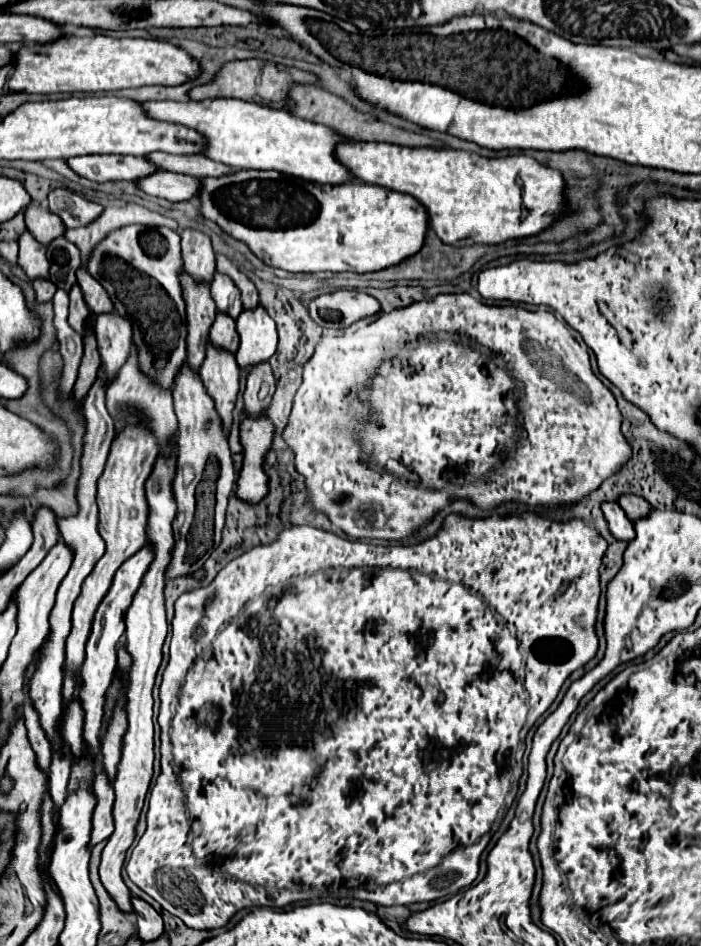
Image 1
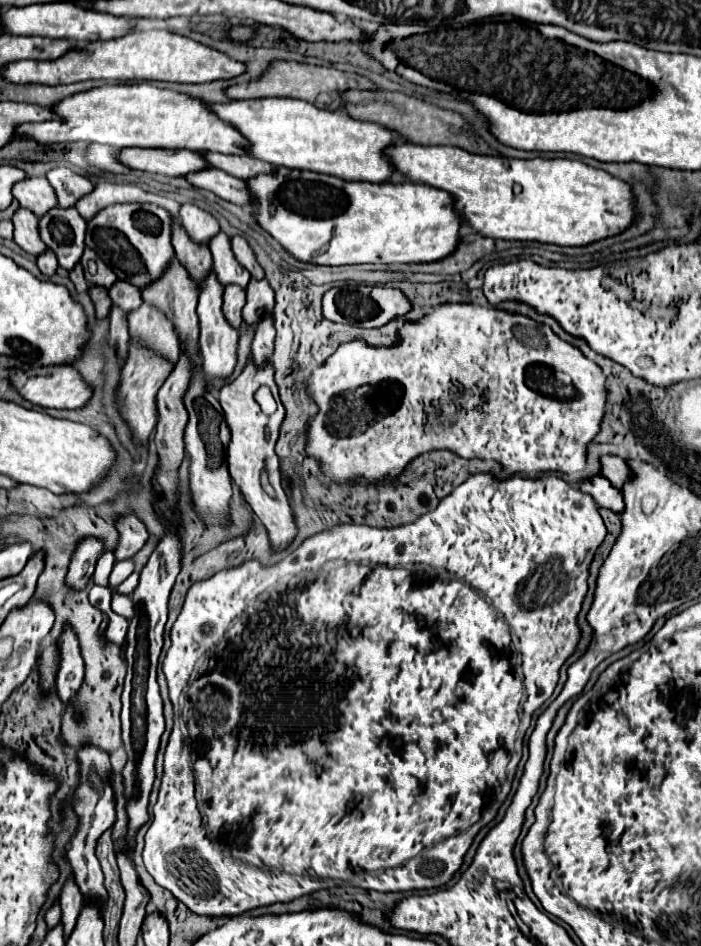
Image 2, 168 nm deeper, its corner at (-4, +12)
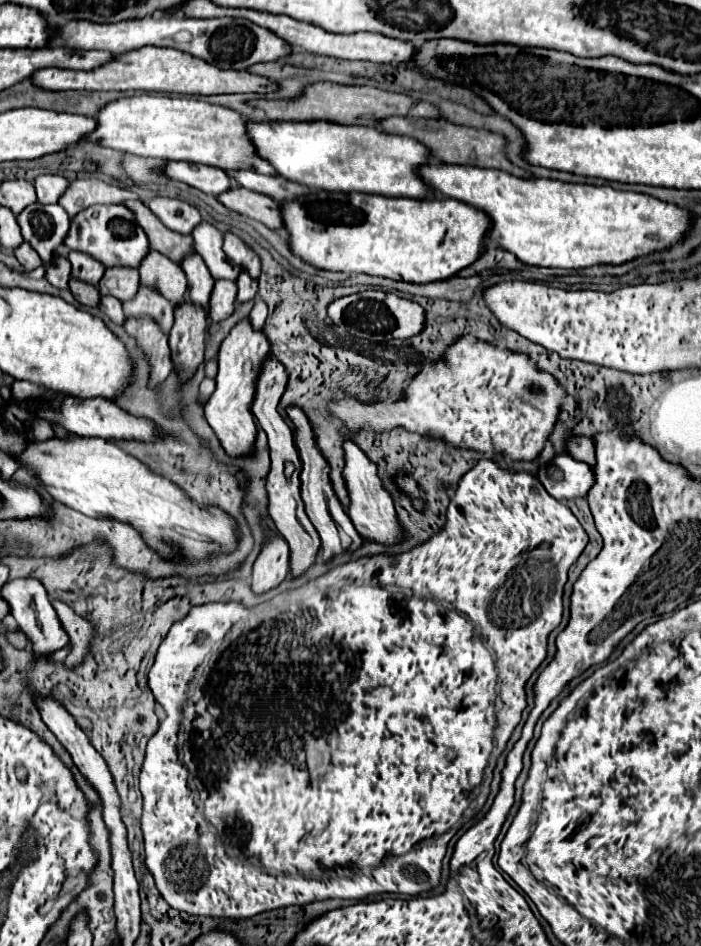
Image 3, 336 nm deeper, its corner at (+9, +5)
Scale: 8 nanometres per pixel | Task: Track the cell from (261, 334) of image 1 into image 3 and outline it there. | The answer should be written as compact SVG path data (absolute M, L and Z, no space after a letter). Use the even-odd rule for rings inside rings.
M246 271L240 273L240 277L236 279L236 285L238 285L238 303L246 303L250 299L256 297L258 293L258 281L256 279L250 279L250 275Z

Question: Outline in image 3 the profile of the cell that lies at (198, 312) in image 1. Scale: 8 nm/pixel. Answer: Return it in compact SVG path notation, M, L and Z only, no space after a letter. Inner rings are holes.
M126 201L126 207L132 209L138 223L142 223L142 229L146 231L150 241L150 249L166 255L174 263L182 263L188 255L194 253L192 235L180 235L170 231L142 201Z

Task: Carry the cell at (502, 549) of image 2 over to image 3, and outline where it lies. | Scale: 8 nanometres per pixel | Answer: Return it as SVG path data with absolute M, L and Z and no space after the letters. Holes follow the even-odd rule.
M480 459L460 479L460 483L458 483L458 487L456 487L456 491L454 491L454 495L450 499L450 505L446 509L446 523L444 523L444 527L440 531L432 533L424 543L412 547L410 551L400 553L400 555L378 553L378 555L372 555L372 557L366 555L366 557L358 557L354 561L346 561L344 565L332 567L330 571L326 571L324 575L308 581L306 585L296 587L296 589L288 589L286 593L280 593L280 597L272 597L270 601L266 601L262 605L256 605L252 609L248 609L240 601L228 601L228 603L220 603L218 601L218 603L202 603L202 605L190 607L188 615L184 619L176 621L170 627L168 635L164 637L164 641L158 647L156 661L154 661L150 673L148 673L150 689L154 693L156 701L166 709L166 719L160 723L160 729L148 741L146 761L144 761L142 773L140 773L140 791L142 791L142 797L144 797L144 813L142 813L142 833L144 833L144 851L146 851L144 863L146 863L146 869L152 873L154 883L156 883L160 895L164 897L164 901L170 907L178 909L178 911L186 911L188 915L244 919L244 917L254 917L254 915L258 915L262 911L270 911L270 909L278 909L278 907L288 907L288 905L306 905L306 903L324 901L324 899L366 899L370 895L380 895L380 893L400 893L400 895L412 895L414 897L414 895L420 895L420 893L426 893L426 891L434 889L440 883L442 859L446 855L448 841L454 837L459 829L456 826L454 827L454 825L460 823L462 819L470 820L475 817L468 816L468 807L470 807L470 803L474 799L476 803L475 807L478 810L474 810L473 813L477 813L487 801L496 761L505 750L512 731L519 724L521 714L524 707L526 707L526 681L538 669L538 665L546 659L546 655L548 655L548 635L562 621L562 611L564 611L562 595L564 595L564 585L568 581L568 569L580 557L580 553L584 551L586 543L588 543L588 535L582 529L580 521L570 511L570 507L566 507L564 503L560 503L554 497L550 497L548 491L542 487L542 483L534 475L504 471L494 461ZM482 637L488 641L490 651L496 655L498 673L496 673L496 667L494 667L494 657L488 651L488 647L484 645Z

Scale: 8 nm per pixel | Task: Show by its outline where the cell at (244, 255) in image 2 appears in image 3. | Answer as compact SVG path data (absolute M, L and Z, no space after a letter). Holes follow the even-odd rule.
M224 233L224 253L228 255L230 261L240 265L244 271L250 271L250 275L254 275L254 279L258 279L258 275L260 275L258 255L252 249L248 249L236 235Z

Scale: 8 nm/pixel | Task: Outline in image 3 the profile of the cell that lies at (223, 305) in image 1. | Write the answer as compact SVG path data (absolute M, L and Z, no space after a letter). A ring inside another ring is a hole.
M202 221L194 231L194 247L196 253L204 259L210 275L218 281L218 279L228 279L228 281L236 281L236 277L240 275L240 267L230 263L228 257L222 251L222 233L212 225Z

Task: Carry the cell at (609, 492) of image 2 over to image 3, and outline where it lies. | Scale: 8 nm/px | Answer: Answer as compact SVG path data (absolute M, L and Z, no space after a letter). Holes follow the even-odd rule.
M564 453L558 455L548 469L540 469L538 479L554 499L570 501L588 495L594 483L594 471L586 463Z

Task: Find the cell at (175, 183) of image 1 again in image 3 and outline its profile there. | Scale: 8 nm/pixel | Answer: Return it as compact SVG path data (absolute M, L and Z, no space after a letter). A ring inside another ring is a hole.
M232 187L230 191L224 191L222 195L218 195L216 199L224 207L228 207L228 209L240 213L240 215L246 215L250 219L256 219L270 229L282 227L278 203L274 199L270 199L268 195L254 193L254 191L242 189L242 187Z

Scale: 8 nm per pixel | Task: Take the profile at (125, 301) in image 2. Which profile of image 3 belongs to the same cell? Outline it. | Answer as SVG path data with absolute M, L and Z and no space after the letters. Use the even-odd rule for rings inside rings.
M124 267L106 269L102 281L98 283L98 289L102 295L112 295L122 303L126 303L128 299L134 299L138 287L140 287L138 269L124 269Z

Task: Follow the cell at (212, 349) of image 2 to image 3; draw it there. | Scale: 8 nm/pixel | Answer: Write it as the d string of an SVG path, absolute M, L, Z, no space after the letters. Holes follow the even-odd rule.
M198 253L190 255L188 259L184 259L182 269L184 269L186 277L188 277L188 301L198 303L198 307L208 311L214 279L210 277L202 257Z

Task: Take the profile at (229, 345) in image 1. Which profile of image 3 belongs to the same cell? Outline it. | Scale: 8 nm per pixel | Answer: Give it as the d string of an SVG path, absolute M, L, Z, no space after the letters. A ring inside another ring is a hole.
M220 279L214 283L212 297L210 297L210 321L220 323L222 319L230 317L236 303L236 283Z

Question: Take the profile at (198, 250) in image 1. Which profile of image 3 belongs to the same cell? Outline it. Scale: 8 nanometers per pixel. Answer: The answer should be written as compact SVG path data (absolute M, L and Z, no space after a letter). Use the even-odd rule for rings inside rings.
M154 197L148 201L148 207L154 211L154 215L172 231L190 235L198 223L202 223L202 217L196 207L188 205L180 199L168 199L168 197Z

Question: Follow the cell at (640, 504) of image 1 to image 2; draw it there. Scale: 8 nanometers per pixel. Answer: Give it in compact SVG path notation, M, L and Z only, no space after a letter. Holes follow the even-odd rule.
M609 454L609 456L601 456L599 462L601 462L601 472L603 472L603 476L609 478L615 488L621 490L623 480L627 480L627 476L629 476L629 468L627 468L625 460L619 458L619 456Z

